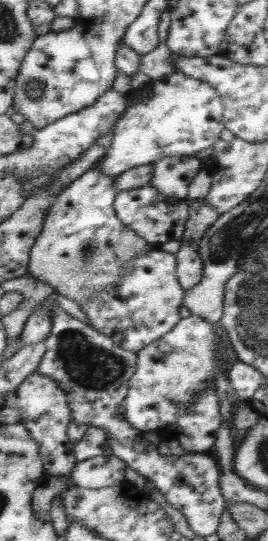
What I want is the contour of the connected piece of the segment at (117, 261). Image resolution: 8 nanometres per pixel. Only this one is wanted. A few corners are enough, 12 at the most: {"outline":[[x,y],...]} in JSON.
{"outline":[[98,165],[61,190],[28,274],[80,306],[146,242]]}

